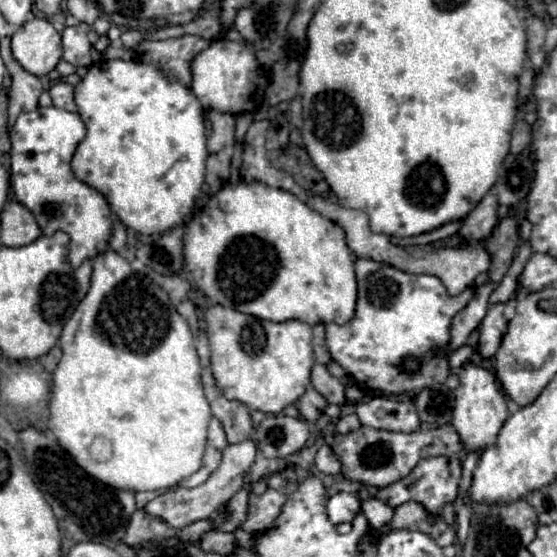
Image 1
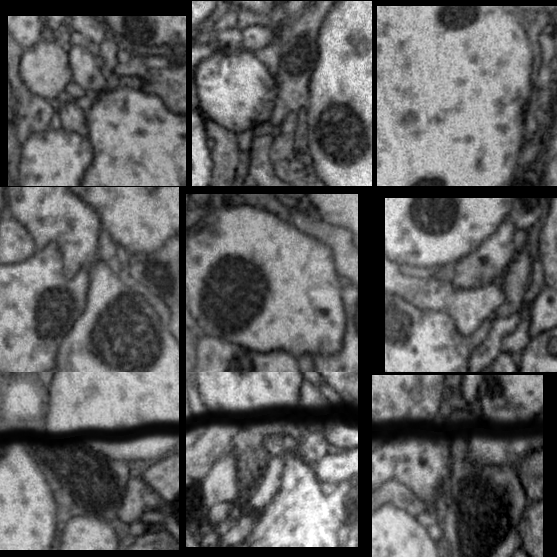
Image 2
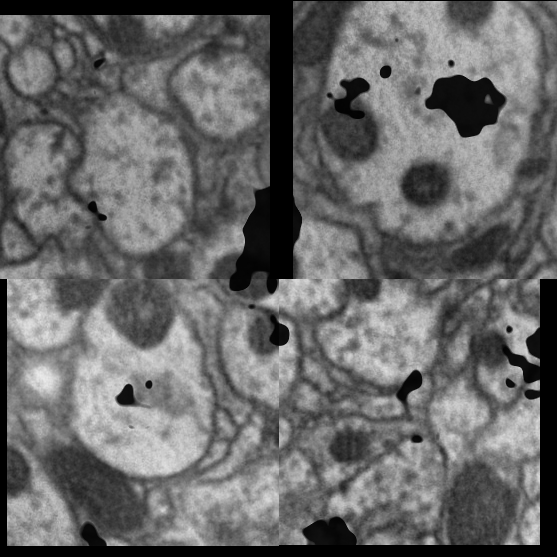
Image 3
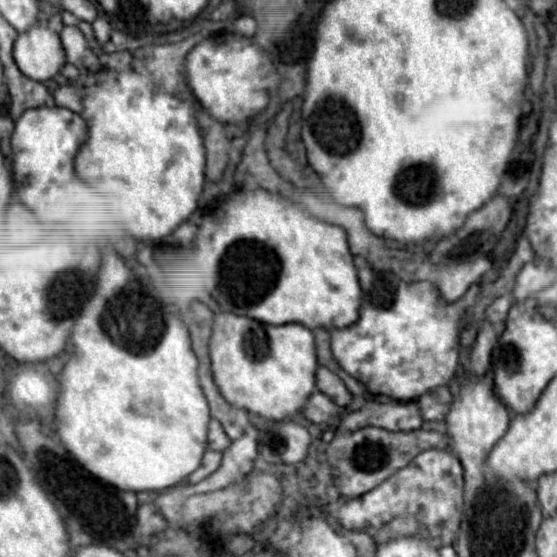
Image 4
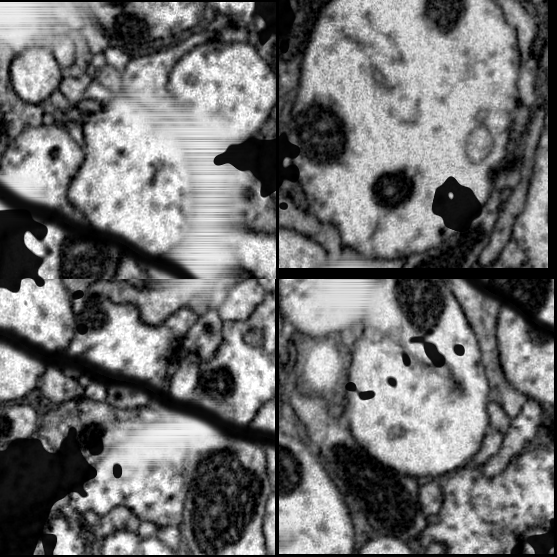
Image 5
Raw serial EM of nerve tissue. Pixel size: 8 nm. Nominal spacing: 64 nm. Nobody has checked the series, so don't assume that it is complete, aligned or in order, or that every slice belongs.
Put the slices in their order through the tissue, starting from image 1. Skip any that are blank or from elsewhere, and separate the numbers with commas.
1, 2, 4, 3, 5

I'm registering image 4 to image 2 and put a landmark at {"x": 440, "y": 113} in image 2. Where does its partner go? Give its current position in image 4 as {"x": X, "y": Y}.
{"x": 434, "y": 98}

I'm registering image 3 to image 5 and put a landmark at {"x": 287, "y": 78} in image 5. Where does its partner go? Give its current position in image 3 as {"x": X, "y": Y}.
{"x": 313, "y": 80}

